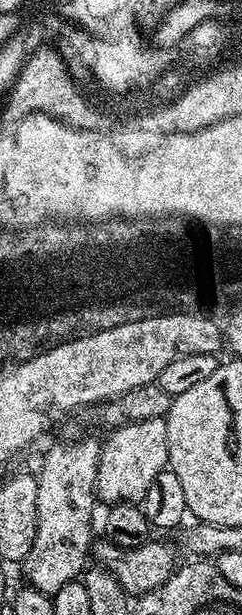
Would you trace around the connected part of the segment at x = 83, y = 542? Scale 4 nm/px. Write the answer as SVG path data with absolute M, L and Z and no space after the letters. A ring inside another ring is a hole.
M78 438L75 442L58 442L42 458L42 467L36 470L38 491L36 492L36 540L32 540L32 552L20 564L22 574L27 578L29 589L39 590L53 596L64 588L64 584L75 581L87 569L86 557L91 557L90 525L94 522L94 502L96 503L96 472L98 457L102 451L99 439Z

